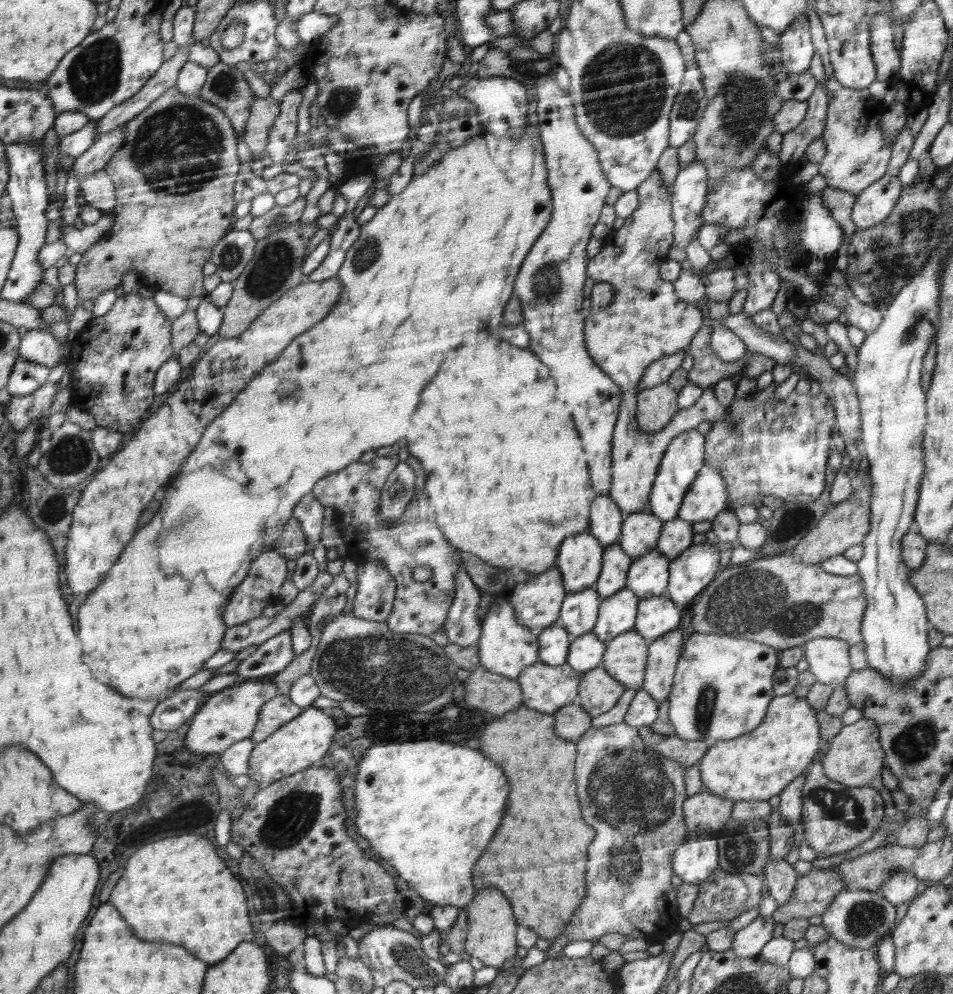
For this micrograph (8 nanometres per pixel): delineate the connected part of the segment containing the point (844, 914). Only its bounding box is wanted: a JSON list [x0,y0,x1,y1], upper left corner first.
[822,888,898,948]

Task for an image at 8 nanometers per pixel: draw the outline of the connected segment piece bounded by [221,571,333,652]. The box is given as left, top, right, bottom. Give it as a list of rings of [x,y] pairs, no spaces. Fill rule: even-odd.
[[[319,571],[316,580],[306,590],[300,591],[296,599],[287,604],[280,614],[272,618],[260,615],[244,624],[227,628],[221,640],[221,649],[239,652],[248,646],[262,644],[270,637],[291,628],[297,616],[307,612],[332,581],[330,573]]]

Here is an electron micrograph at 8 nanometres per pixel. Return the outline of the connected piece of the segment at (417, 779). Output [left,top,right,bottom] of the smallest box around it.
[354,742,510,909]

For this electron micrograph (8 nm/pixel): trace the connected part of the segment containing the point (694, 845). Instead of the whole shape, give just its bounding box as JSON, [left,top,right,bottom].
[671,836,718,885]

